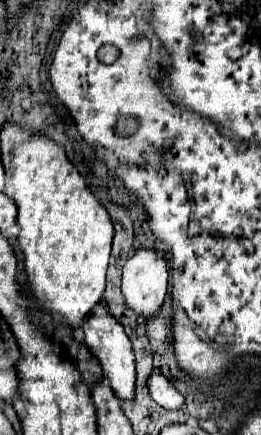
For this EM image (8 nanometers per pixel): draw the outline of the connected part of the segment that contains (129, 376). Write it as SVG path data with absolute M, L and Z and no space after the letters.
M101 301L101 305L91 311L87 321L83 323L83 331L85 331L85 343L91 349L91 353L99 359L103 375L107 377L111 389L117 393L117 397L131 399L135 395L135 359L131 341L125 335L123 325L119 325L119 321L115 321L115 317L109 315L105 301Z

